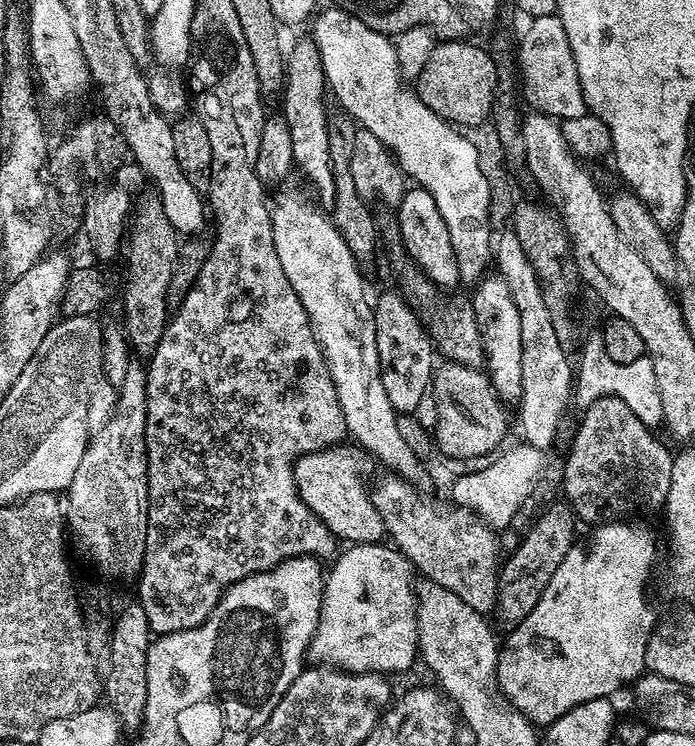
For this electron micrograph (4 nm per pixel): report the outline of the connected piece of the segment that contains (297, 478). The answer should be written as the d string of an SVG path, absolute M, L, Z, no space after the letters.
M333 446L320 452L307 452L298 456L294 470L294 482L302 502L322 518L324 525L332 531L337 541L353 544L378 544L385 539L386 533L382 514L374 506L369 485L364 485L364 475L374 465L373 457L359 446L344 448Z

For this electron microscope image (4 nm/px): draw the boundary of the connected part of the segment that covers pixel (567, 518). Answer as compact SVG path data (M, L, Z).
M567 503L552 504L532 524L532 529L520 540L516 553L505 559L500 565L500 581L496 591L495 615L500 615L500 620L507 626L515 626L538 606L538 598L542 598L542 590L550 586L550 578L554 570L566 558L574 543L572 537L572 522L574 515Z

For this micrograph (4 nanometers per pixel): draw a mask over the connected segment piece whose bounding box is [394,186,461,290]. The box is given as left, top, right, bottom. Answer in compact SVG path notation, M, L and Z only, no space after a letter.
M409 187L394 208L396 224L400 227L400 240L407 257L424 272L426 278L433 281L437 288L445 290L461 283L458 274L458 262L454 254L454 246L450 246L450 230L446 230L446 222L438 211L438 202L425 188Z

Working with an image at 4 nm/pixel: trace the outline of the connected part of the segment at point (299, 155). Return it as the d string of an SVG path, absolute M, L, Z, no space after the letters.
M310 38L300 40L286 56L286 87L283 89L284 108L282 115L290 126L290 142L294 145L293 165L312 183L319 207L331 209L334 202L334 170L330 166L330 142L326 138L326 122L329 109L324 108L326 81L322 70L322 58L316 43Z

